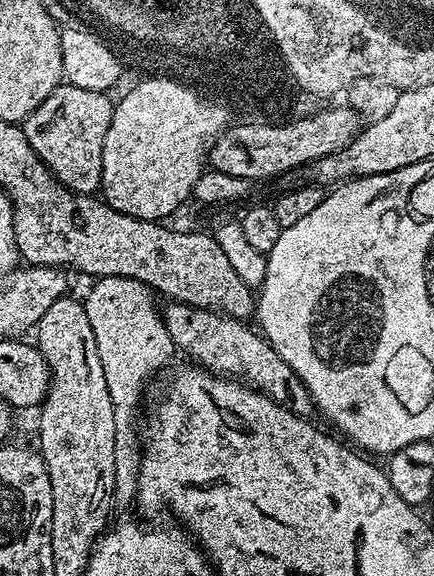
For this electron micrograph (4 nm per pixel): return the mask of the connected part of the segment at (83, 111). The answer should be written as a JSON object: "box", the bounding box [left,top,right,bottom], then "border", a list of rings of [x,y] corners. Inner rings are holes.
{"box":[22,85,114,196],"border":[[[61,85],[22,124],[30,149],[38,153],[63,187],[79,195],[95,196],[101,190],[102,147],[106,145],[114,106],[108,98],[102,91]]]}

